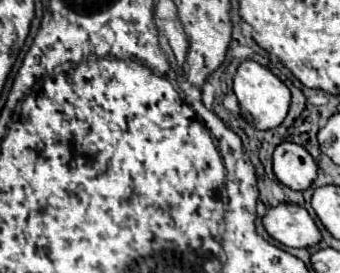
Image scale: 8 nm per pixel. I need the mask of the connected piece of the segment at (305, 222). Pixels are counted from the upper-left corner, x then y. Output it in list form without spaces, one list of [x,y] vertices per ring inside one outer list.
[[[279,204],[263,218],[265,230],[281,244],[291,248],[317,246],[323,236],[309,212],[299,204]]]

